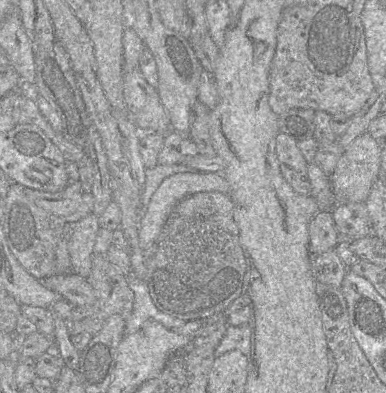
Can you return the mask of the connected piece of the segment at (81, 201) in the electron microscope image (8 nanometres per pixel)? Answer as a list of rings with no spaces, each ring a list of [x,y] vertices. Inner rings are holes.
[[[79,181],[70,182],[56,193],[24,188],[26,195],[39,207],[62,218],[66,223],[75,223],[92,213],[92,192],[82,190]]]

